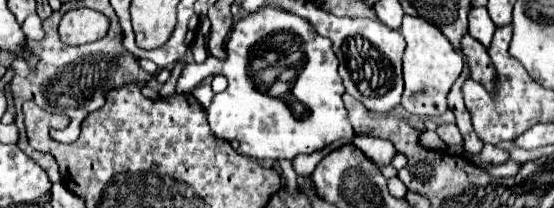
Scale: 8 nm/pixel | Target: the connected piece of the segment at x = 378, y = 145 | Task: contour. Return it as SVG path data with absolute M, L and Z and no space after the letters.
M357 135L353 139L353 143L377 165L391 165L391 161L397 153L397 149L389 141L379 139L379 137L371 137L371 135Z

